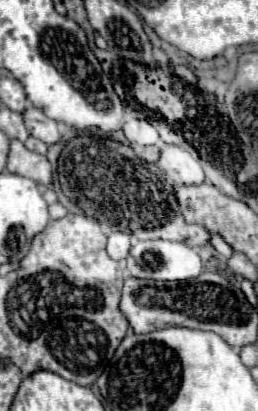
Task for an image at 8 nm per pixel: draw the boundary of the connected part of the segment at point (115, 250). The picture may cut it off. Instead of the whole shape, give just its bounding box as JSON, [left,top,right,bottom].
[108,232,130,260]

